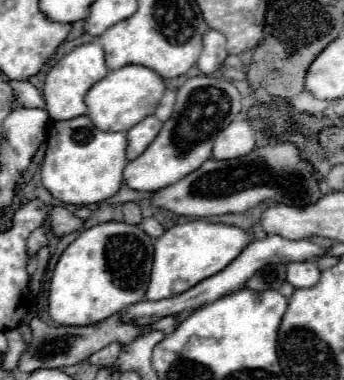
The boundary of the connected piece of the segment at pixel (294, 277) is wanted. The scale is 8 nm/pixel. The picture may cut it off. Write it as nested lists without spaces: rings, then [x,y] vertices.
[[[315,260],[307,262],[291,262],[287,266],[287,282],[293,284],[295,288],[311,288],[319,282],[321,270]]]

